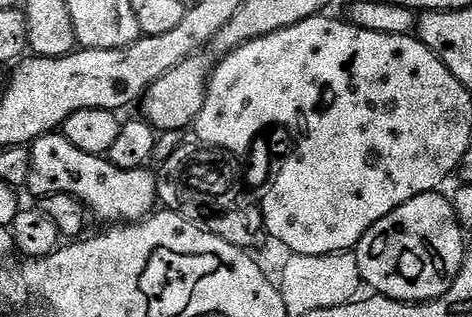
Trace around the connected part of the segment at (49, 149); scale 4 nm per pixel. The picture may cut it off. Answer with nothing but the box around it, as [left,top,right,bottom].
[28,133,158,225]

